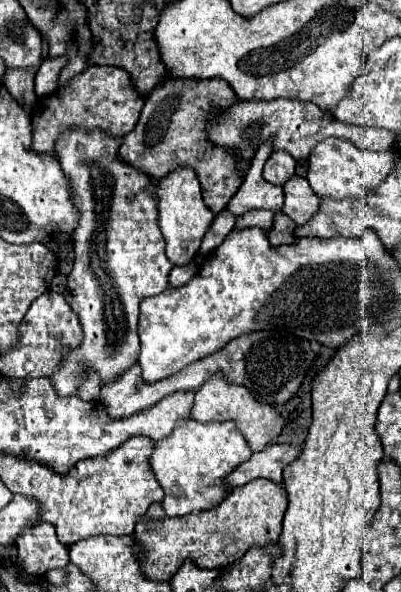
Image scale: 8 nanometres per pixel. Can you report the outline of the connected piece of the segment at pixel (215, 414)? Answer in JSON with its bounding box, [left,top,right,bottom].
[191,372,283,452]

